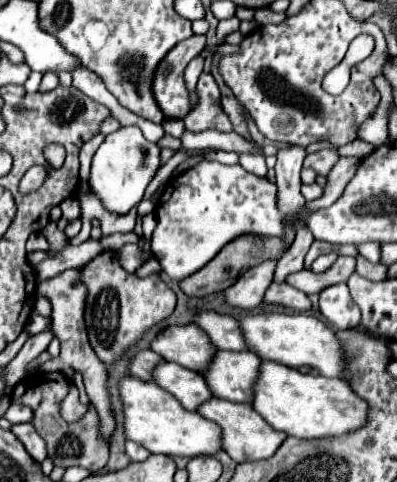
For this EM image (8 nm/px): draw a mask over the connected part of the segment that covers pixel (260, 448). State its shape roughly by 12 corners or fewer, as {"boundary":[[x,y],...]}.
{"boundary":[[213,397],[197,413],[221,427],[237,463],[269,459],[287,437],[249,403]]}

